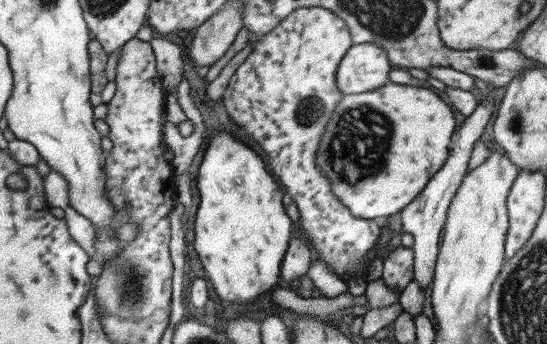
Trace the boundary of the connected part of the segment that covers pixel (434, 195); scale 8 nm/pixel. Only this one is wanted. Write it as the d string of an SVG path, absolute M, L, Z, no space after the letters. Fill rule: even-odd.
M488 85L488 96L481 98L472 110L470 116L466 117L462 126L458 126L456 136L452 138L448 158L445 163L426 181L420 192L399 212L400 230L413 236L411 249L413 250L413 280L424 290L430 280L433 279L433 270L438 252L438 236L445 224L447 208L455 190L459 187L462 177L467 172L468 159L470 159L473 144L484 130L486 123L492 115L496 89L494 85Z

